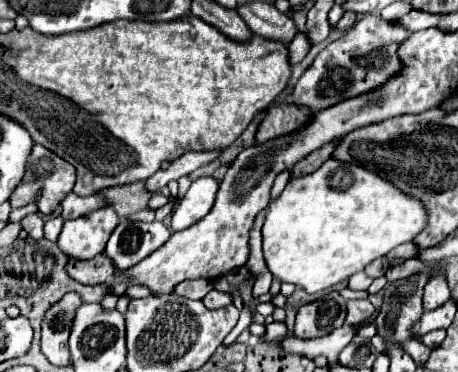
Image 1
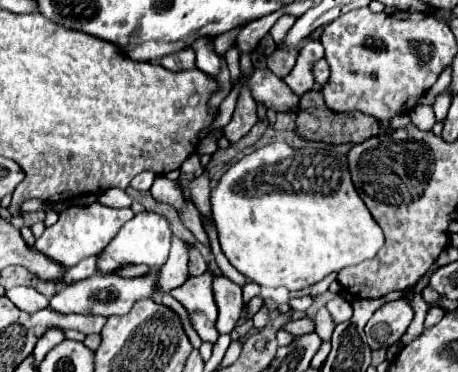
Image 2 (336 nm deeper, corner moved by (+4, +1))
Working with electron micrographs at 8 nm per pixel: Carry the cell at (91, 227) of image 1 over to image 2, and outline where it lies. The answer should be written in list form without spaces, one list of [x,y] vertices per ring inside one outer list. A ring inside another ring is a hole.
[[[99,201],[87,207],[67,207],[59,213],[59,221],[43,231],[43,235],[35,241],[35,247],[53,261],[61,263],[63,267],[73,267],[81,259],[101,253],[103,247],[117,235],[121,225],[125,225],[131,219],[133,219],[131,209],[111,209],[101,205]]]

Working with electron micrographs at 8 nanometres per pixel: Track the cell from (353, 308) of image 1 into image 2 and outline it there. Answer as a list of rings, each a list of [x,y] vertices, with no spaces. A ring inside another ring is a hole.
[[[335,297],[333,301],[329,301],[327,309],[329,309],[335,323],[343,323],[343,321],[349,321],[349,317],[353,317],[353,307],[343,297]]]

